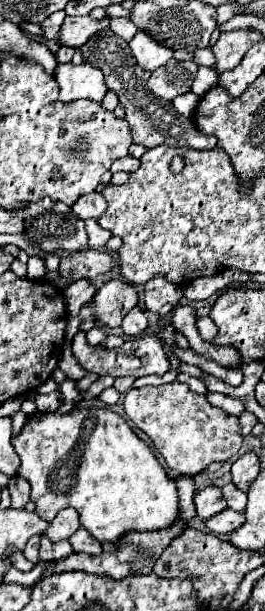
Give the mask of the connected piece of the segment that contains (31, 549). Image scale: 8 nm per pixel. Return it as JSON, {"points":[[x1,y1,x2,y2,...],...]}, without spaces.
{"points":[[31,536,29,542,27,542,27,546,25,546,25,552,23,554,25,554,27,560,31,560,33,564,37,564,39,562,37,552,39,552,39,536]]}

